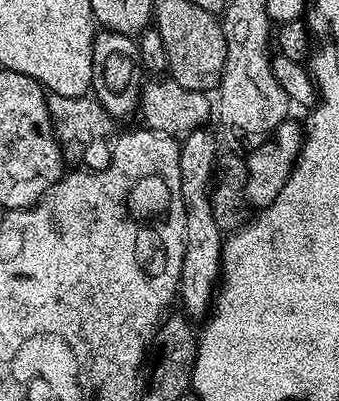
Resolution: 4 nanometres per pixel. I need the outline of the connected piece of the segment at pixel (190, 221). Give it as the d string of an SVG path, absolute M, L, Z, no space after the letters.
M205 128L190 130L179 142L179 176L185 205L185 255L179 283L179 306L181 302L180 309L189 316L205 316L210 313L221 276L223 231L215 224L215 216L211 212L209 192L211 179L215 174L215 153L213 154L213 138L207 131Z

